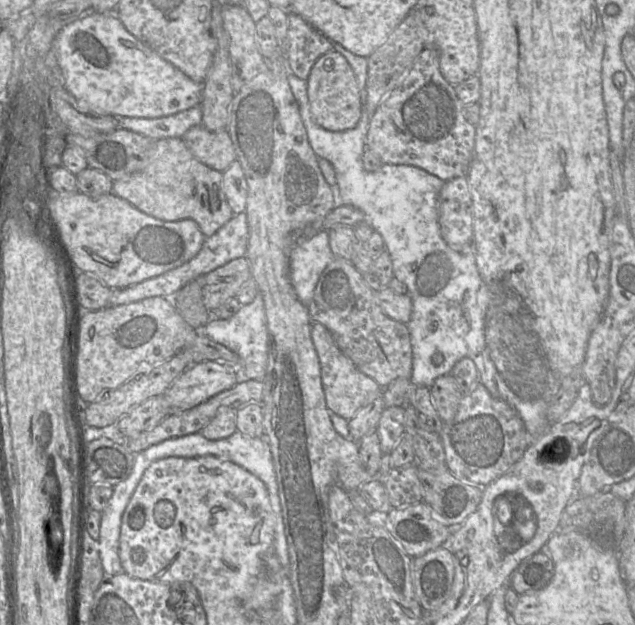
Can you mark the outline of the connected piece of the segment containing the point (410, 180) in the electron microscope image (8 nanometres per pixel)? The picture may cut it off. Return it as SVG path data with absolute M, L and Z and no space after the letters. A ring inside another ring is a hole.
M333 43L333 49L347 60L359 88L361 116L356 127L341 132L332 132L317 125L310 111L307 81L289 73L287 79L298 104L312 150L318 158L328 160L334 168L340 202L354 206L364 213L365 221L384 240L385 249L392 260L394 277L407 286L407 294L411 297L413 305L411 318L406 323L412 346L411 381L413 385L430 388L438 377L451 374L456 362L468 357L475 363L480 383L489 393L507 402L516 410L530 436L530 443L539 439L551 425L547 418L547 410L562 384L548 363L543 343L532 325L532 316L520 309L518 300L513 296L494 296L489 290L477 268L474 234L472 246L463 246L461 249L452 248L443 239L438 207L439 193L445 183L443 180L411 165L383 164L374 172L364 169L362 156L366 149L366 136L371 119L366 108L367 58L351 53L338 43ZM435 353L441 353L444 357L443 362L439 365L432 362L432 356Z

